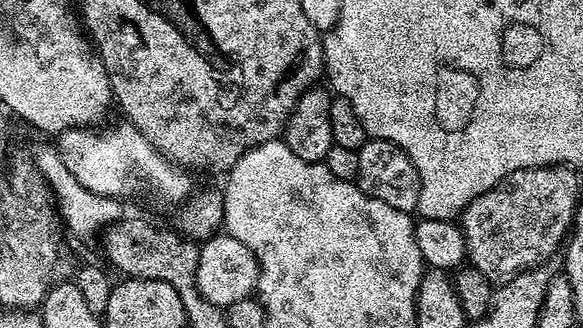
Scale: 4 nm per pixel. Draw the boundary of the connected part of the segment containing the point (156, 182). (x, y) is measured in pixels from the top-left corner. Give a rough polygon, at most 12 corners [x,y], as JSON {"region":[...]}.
{"region":[[126,119],[65,129],[67,170],[117,199],[152,192],[183,203],[193,174]]}

